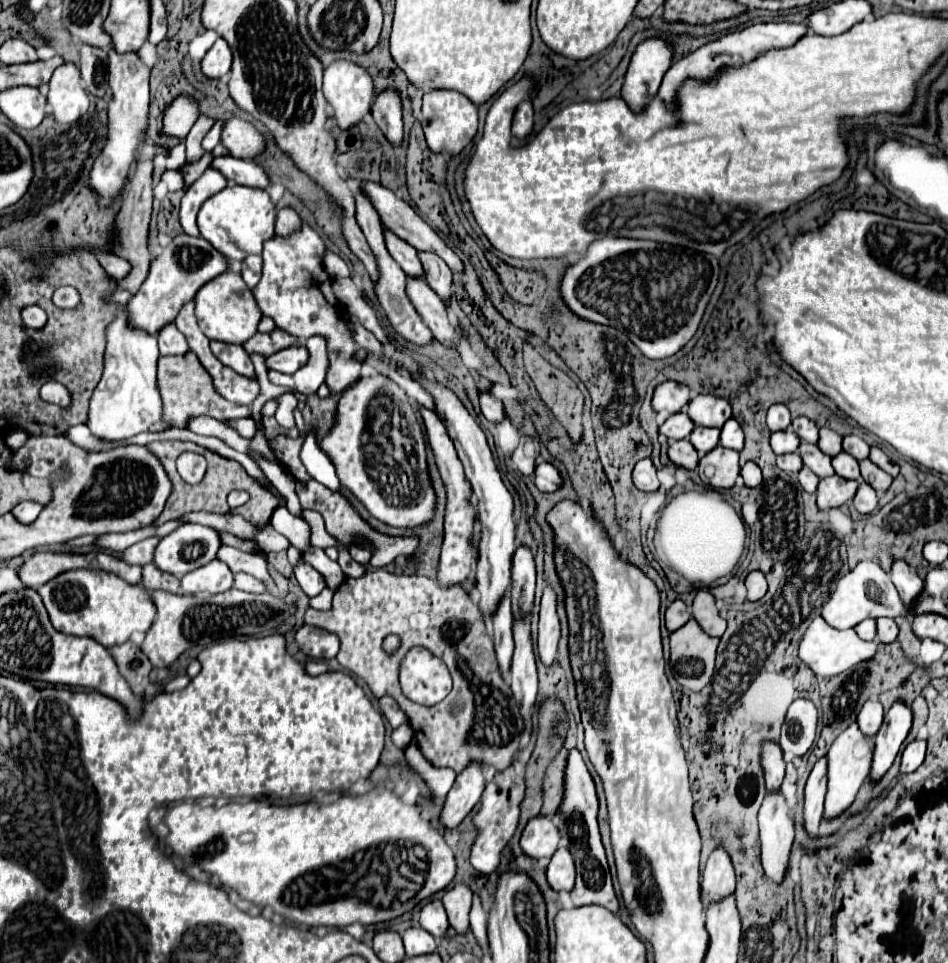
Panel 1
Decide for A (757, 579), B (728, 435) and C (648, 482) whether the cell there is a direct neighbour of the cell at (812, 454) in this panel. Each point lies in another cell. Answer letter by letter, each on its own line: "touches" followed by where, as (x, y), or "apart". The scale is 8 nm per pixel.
A: apart
B: apart
C: apart

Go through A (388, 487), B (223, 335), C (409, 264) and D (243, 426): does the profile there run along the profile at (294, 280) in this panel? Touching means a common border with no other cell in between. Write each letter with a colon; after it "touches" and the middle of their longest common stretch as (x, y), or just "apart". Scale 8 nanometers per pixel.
A: touches (353, 383)
B: touches (255, 302)
C: apart
D: apart

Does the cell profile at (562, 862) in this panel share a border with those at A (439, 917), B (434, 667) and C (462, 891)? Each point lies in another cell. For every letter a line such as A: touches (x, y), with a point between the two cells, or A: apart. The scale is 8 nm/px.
A: apart
B: apart
C: apart

